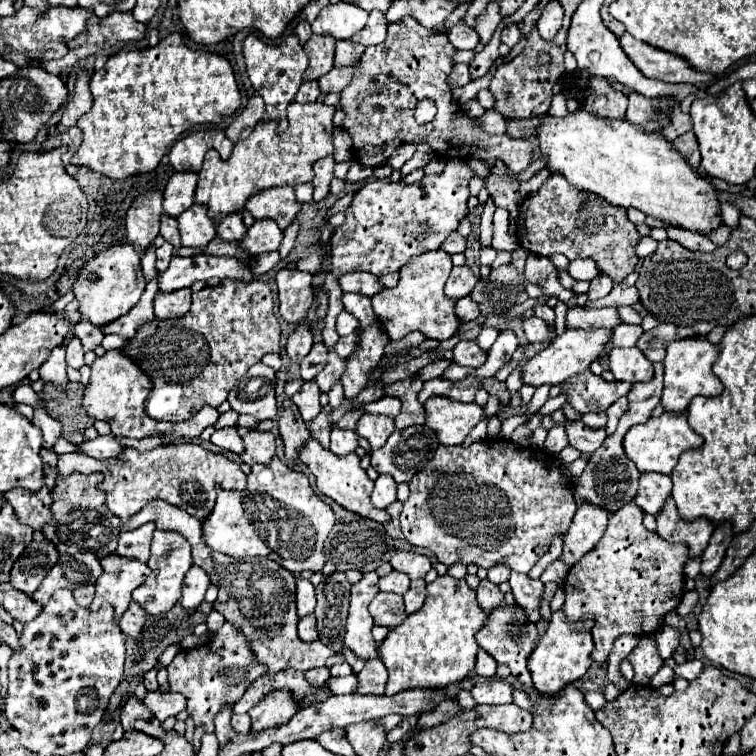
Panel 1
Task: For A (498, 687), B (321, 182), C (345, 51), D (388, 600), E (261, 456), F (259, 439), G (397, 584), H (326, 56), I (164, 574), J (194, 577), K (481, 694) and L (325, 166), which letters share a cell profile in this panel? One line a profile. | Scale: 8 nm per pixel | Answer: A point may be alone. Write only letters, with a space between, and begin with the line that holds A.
A K
B L
C
D
E F
G
H
I
J

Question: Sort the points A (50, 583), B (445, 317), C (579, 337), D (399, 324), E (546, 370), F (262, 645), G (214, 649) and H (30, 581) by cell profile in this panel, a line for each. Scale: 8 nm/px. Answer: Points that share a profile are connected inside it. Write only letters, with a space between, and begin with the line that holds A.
A
B D
C E
F
G
H

